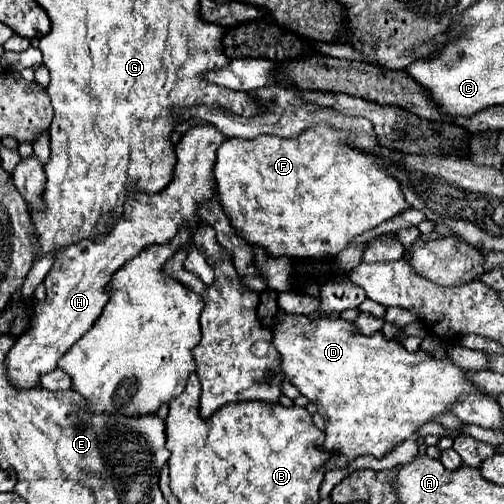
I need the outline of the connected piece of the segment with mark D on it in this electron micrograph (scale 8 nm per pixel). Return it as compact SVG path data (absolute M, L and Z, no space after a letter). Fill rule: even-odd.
M280 312L282 316L278 318L280 324L276 324L276 330L274 330L274 348L280 352L280 358L282 358L282 372L284 372L284 378L288 382L292 382L302 396L306 396L310 402L316 404L318 408L318 414L324 418L324 434L326 434L326 440L324 440L324 450L332 452L332 458L328 460L326 464L326 470L334 470L334 468L346 468L348 462L352 462L354 458L362 456L362 454L372 454L376 458L382 458L386 456L388 452L392 452L400 442L404 442L406 438L410 438L412 434L416 434L420 430L420 426L432 422L436 416L440 414L446 414L450 412L450 406L454 402L458 402L462 396L468 396L468 394L484 394L470 378L468 374L472 370L464 370L460 366L456 366L450 358L436 358L432 354L426 354L424 350L416 350L416 352L408 352L400 342L396 340L388 340L382 332L376 332L376 334L370 334L370 336L362 336L362 334L356 334L350 326L350 322L346 320L340 320L340 318L316 318L316 320L308 320L306 316L294 316L294 314L286 314L286 312Z

